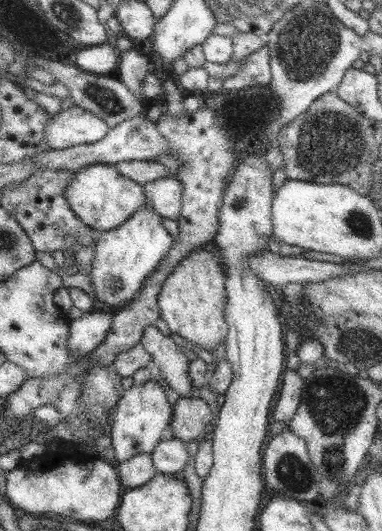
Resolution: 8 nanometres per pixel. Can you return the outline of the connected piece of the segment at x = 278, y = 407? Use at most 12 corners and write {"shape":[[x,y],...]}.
{"shape":[[284,370],[273,422],[290,422],[306,381]]}

